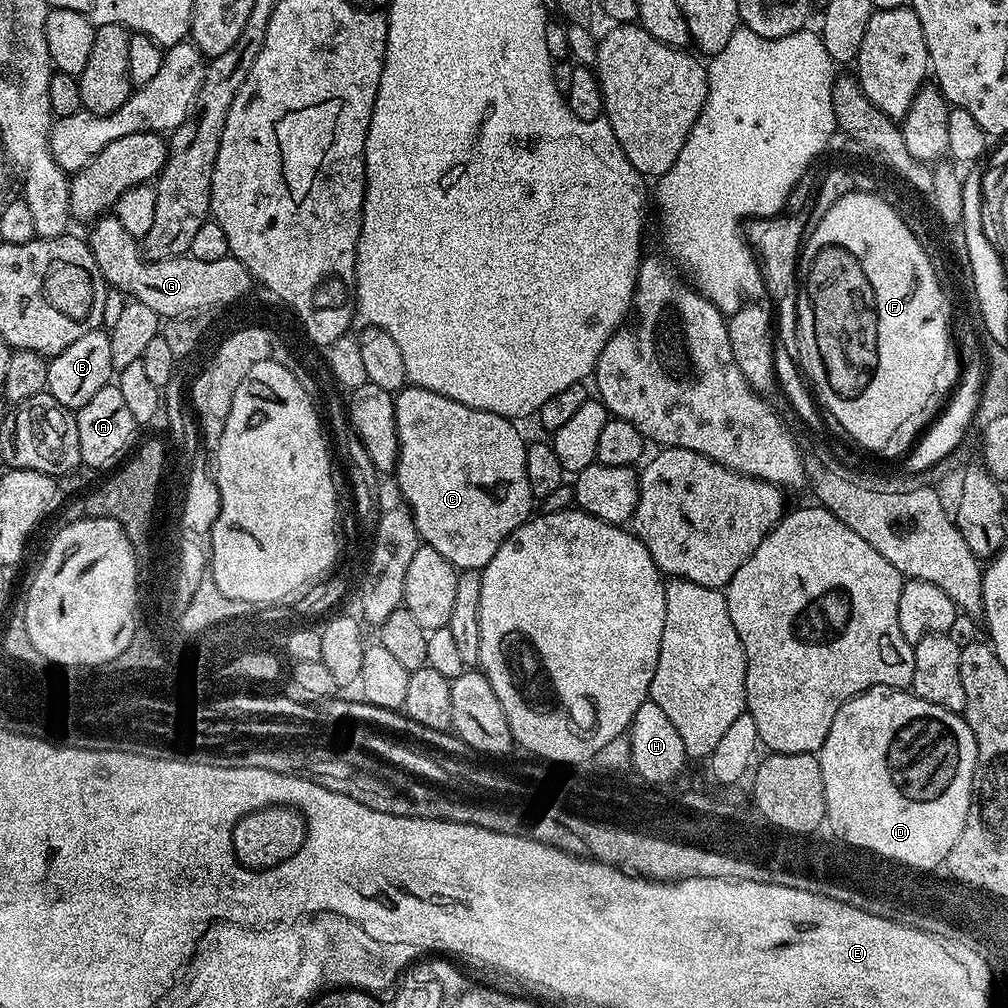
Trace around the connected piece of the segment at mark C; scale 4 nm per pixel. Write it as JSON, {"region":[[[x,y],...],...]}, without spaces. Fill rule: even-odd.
{"region":[[[404,386],[399,393],[395,393],[394,399],[394,418],[398,428],[398,442],[400,443],[400,453],[398,454],[398,462],[394,479],[400,487],[400,492],[404,495],[403,503],[411,512],[416,529],[420,535],[421,541],[427,547],[438,550],[438,554],[442,554],[442,558],[446,558],[458,570],[482,570],[490,562],[490,558],[494,558],[494,554],[498,554],[498,550],[502,546],[502,542],[511,534],[518,526],[522,526],[533,515],[532,503],[534,497],[530,490],[530,482],[526,478],[526,440],[520,437],[520,432],[513,421],[507,420],[505,416],[498,414],[490,414],[486,410],[474,410],[470,406],[462,406],[462,402],[454,402],[450,398],[446,398],[442,394],[434,394],[434,390],[426,390],[415,386]]]}

